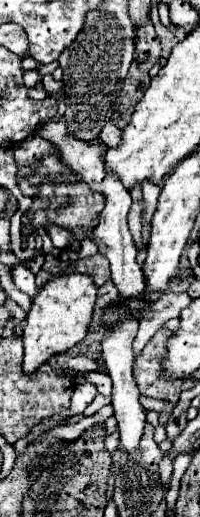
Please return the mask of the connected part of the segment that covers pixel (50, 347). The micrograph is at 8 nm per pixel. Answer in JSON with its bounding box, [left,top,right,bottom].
[23,274,97,374]

